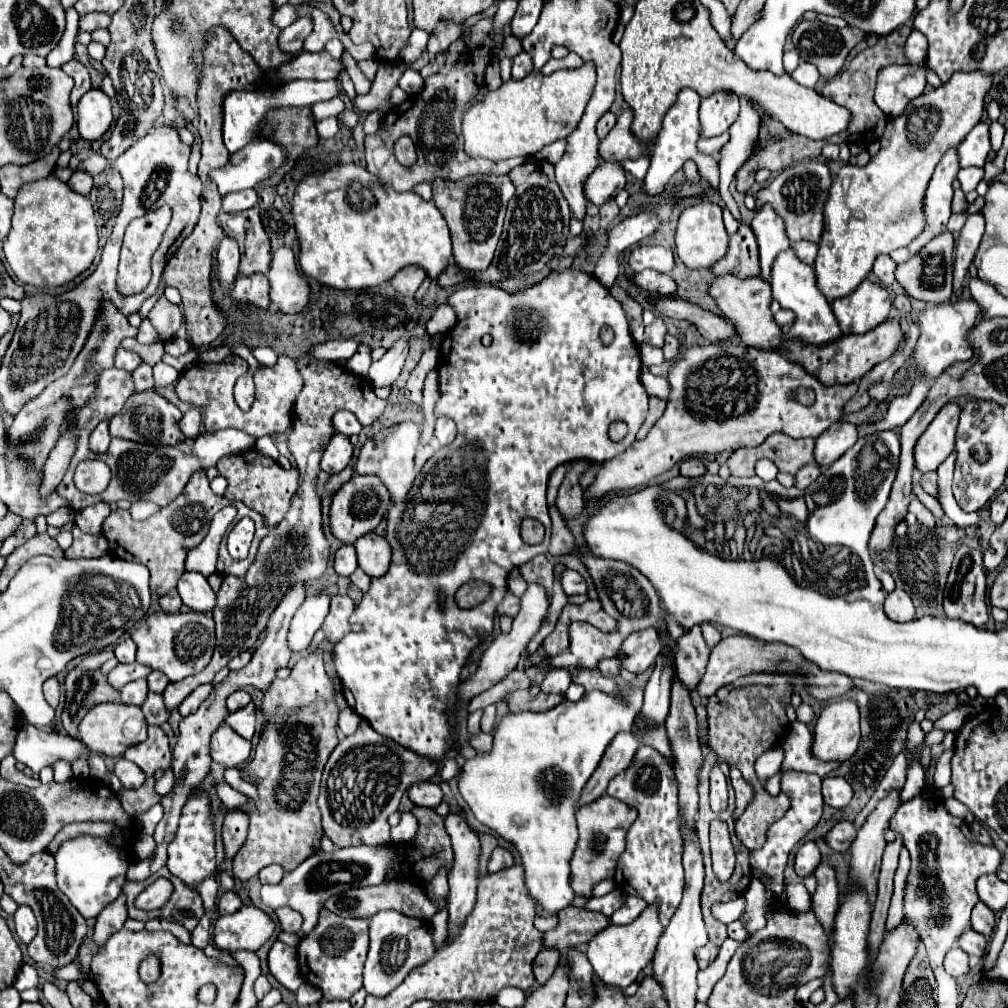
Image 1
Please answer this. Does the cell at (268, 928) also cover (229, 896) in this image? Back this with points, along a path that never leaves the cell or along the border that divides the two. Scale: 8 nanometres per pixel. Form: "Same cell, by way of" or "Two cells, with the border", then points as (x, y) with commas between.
Two cells, with the border (218, 915), (222, 916), (236, 913), (236, 911), (238, 911), (240, 907), (243, 907), (243, 904), (245, 902)

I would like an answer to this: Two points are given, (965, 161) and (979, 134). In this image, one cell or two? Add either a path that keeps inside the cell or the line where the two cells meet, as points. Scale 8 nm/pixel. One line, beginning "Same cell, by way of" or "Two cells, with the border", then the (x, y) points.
Same cell, by way of (969, 145)

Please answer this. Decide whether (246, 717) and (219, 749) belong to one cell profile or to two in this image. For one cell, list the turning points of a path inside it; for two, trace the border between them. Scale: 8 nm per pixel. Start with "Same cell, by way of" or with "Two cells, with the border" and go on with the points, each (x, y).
Two cells, with the border (225, 722), (230, 727), (232, 727), (232, 729), (236, 731), (238, 735), (241, 735), (242, 737), (244, 737), (244, 739), (251, 741)

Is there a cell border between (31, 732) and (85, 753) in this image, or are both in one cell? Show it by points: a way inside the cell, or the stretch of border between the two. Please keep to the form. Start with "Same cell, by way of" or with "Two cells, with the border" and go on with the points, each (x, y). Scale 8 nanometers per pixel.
Same cell, by way of (56, 747)

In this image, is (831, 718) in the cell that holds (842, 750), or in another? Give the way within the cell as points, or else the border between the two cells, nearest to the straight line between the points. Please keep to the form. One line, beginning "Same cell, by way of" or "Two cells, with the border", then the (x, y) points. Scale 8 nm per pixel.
Same cell, by way of (831, 733)

